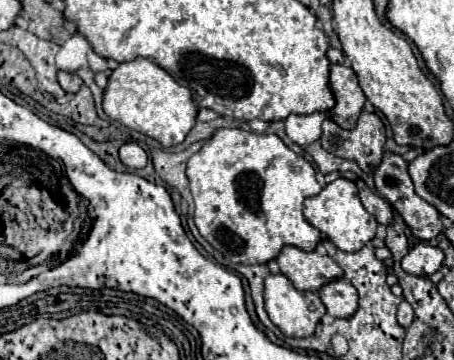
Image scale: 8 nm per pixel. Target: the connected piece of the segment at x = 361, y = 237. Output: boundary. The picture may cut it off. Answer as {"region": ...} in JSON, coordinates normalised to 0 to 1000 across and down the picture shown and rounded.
{"region":[[[764,494],[733,500],[703,539],[681,544],[672,556],[667,589],[672,589],[672,606],[756,700],[786,700],[791,689],[800,689],[808,672],[826,661],[826,639],[835,628],[830,611],[800,578],[782,506]]]}

